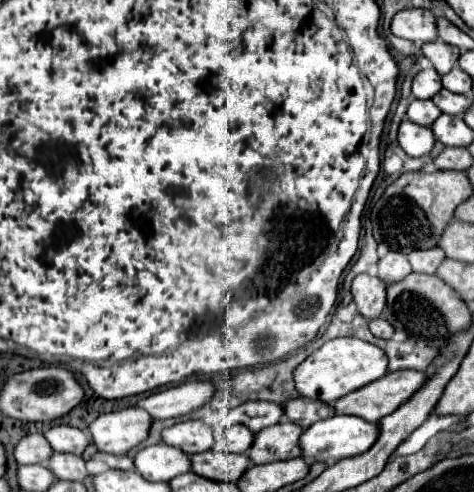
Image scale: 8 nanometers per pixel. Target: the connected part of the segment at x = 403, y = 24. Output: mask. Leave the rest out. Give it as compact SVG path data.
M425 8L401 10L391 22L391 32L399 38L419 44L433 42L437 40L437 18L431 10Z

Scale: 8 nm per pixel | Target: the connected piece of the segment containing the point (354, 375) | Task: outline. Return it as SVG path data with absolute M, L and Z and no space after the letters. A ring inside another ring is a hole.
M335 338L325 342L305 362L295 368L297 392L305 398L317 398L325 404L335 404L349 392L363 388L369 382L387 374L387 356L381 348L359 338Z

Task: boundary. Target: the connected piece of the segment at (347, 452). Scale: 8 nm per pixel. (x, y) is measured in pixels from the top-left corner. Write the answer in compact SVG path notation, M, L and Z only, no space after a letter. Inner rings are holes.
M335 414L327 420L319 420L317 424L309 426L309 430L303 432L301 436L301 448L303 448L303 458L307 460L317 460L317 462L337 462L341 458L357 456L367 452L379 436L379 426L371 424L359 416L345 416L345 414Z

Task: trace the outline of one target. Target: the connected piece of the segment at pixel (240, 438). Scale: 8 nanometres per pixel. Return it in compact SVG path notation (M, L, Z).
M231 426L223 434L217 436L215 450L225 450L225 452L247 452L249 446L253 444L255 434L249 432L245 426Z

